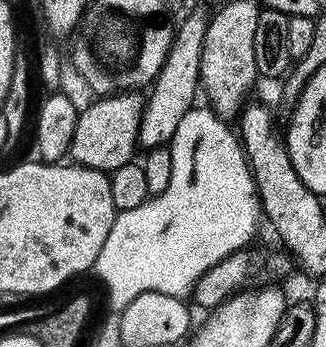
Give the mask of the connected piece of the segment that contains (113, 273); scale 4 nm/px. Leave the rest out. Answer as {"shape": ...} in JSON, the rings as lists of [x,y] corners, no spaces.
{"shape":[[[209,106],[191,107],[188,113],[184,113],[168,144],[172,153],[172,181],[168,181],[168,189],[136,209],[115,214],[108,241],[104,241],[104,249],[100,249],[100,257],[93,265],[93,270],[98,271],[106,286],[106,295],[114,309],[127,307],[145,291],[189,296],[201,275],[227,259],[232,252],[241,251],[249,244],[246,242],[258,227],[258,215],[260,219],[258,186],[254,183],[250,164],[246,162],[246,152],[242,149],[239,136],[232,127],[230,132],[230,127],[231,124],[210,110]]]}

